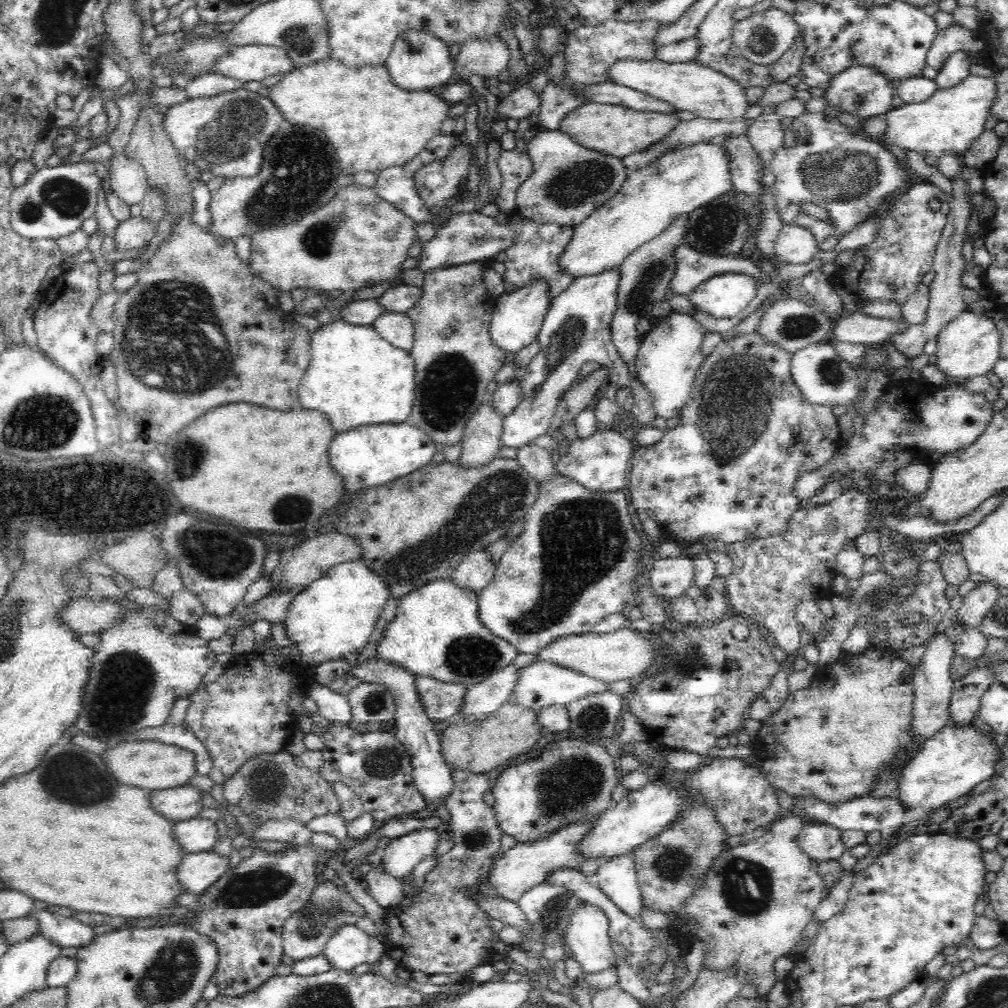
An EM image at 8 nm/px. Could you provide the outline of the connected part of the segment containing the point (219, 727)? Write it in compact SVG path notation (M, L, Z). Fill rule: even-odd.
M240 655L214 682L189 696L185 726L205 746L212 760L208 778L215 784L223 785L256 755L284 750L294 732L293 714L286 704L290 700L290 688L300 682L302 672L296 672L292 664L286 668L266 666L260 655Z

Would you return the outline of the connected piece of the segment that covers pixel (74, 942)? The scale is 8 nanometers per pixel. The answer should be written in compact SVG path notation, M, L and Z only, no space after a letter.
M32 910L29 914L37 922L38 933L58 941L64 948L80 948L98 937L92 931L94 926L84 924L79 918L58 916L46 910Z

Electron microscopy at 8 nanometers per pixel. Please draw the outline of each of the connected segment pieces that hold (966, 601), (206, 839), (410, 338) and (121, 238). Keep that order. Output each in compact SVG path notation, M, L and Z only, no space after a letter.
M995 583L977 584L977 587L964 595L957 605L956 610L957 622L961 626L969 626L978 630L980 622L984 620L986 612L994 608L996 600L999 598L998 589Z
M201 817L175 821L175 837L186 854L210 852L219 839L215 821Z
M384 311L371 324L379 335L398 349L410 354L414 342L414 323L407 313Z
M140 214L131 216L117 225L114 231L115 250L136 250L144 247L158 232L158 223L142 217Z

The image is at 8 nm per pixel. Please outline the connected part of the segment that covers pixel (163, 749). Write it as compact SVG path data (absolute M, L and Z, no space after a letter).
M122 741L115 747L108 747L101 759L107 765L108 772L120 784L142 788L148 792L186 785L197 771L195 753L160 741Z

